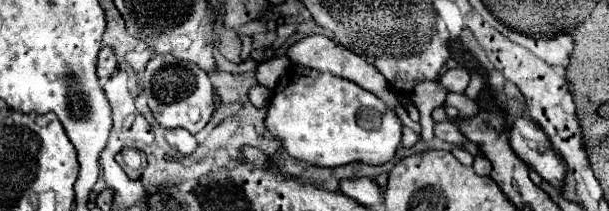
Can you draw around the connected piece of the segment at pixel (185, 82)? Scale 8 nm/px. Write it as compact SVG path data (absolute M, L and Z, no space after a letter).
M155 55L145 67L143 85L153 117L157 119L159 125L167 129L183 127L195 135L209 123L215 111L213 85L209 81L209 75L203 69L199 69L195 63L179 61L171 55Z

